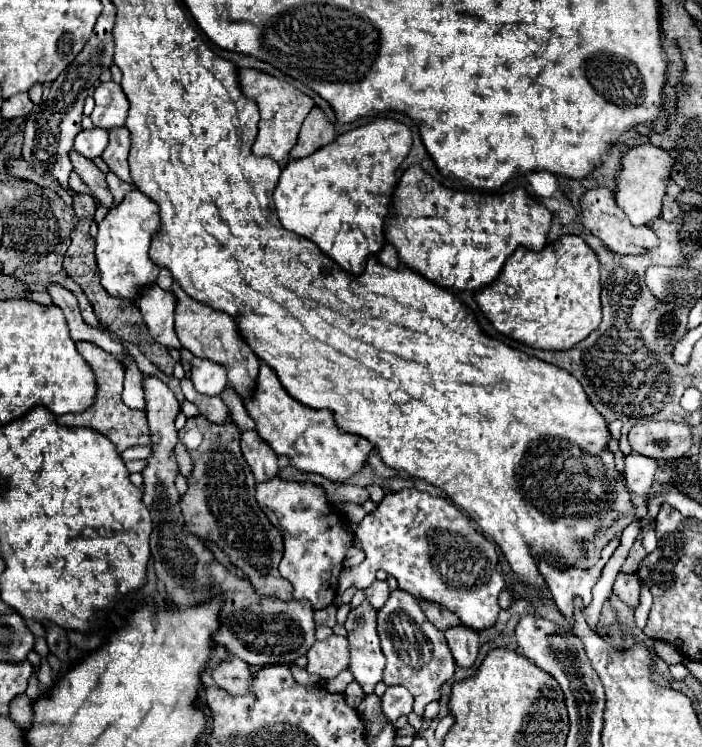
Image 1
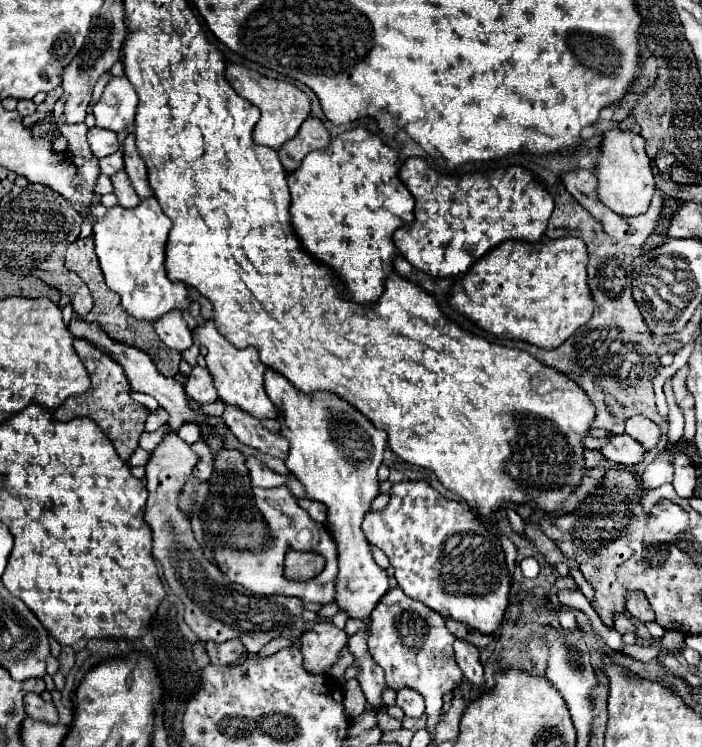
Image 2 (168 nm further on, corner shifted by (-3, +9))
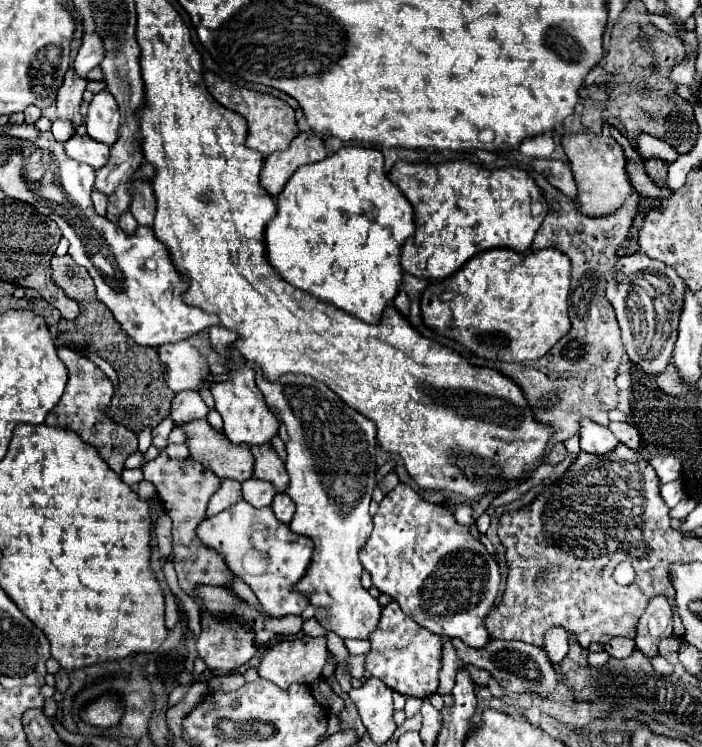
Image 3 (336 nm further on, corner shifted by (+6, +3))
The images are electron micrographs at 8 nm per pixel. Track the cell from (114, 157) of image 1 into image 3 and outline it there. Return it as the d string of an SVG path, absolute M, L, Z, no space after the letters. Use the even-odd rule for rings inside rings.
M137 181L133 185L133 207L131 207L133 217L137 219L139 225L153 227L153 217L155 217L155 193L153 187L147 183Z

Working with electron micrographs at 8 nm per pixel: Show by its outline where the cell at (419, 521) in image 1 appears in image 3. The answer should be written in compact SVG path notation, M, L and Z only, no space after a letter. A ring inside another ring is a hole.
M397 485L383 497L377 513L373 515L373 525L375 527L369 543L361 549L359 555L361 565L365 571L369 571L373 585L381 593L393 597L407 617L411 617L415 623L429 629L431 633L461 639L465 645L475 649L485 647L485 643L489 641L489 633L483 625L483 619L495 603L501 575L497 561L485 551L483 543L469 533L469 527L459 525L449 509L445 509L443 505L427 503L407 485Z

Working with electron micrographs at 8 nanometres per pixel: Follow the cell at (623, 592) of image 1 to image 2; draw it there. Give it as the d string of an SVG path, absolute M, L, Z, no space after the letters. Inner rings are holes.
M628 591L628 595L626 595L626 609L640 621L654 621L654 611L650 609L650 603L644 597L646 595L642 591L638 591L638 593Z

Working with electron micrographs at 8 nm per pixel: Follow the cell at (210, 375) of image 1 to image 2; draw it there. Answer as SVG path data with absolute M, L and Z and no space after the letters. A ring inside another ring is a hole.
M192 367L192 373L188 377L188 385L186 385L186 395L194 401L198 401L200 405L204 403L212 403L218 399L218 391L214 389L214 377L208 371L208 367Z

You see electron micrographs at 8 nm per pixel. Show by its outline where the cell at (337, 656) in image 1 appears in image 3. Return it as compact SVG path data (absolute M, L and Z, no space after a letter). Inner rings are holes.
M297 637L297 639L287 639L287 641L279 641L269 645L261 665L257 667L259 677L275 683L277 687L285 689L291 683L313 683L321 677L323 665L327 663L327 639L325 637Z

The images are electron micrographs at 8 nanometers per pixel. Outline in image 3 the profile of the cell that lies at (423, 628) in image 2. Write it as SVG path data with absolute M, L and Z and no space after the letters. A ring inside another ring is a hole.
M393 601L381 611L381 621L377 631L369 637L371 651L367 655L367 671L381 679L389 689L407 695L407 697L429 697L439 687L439 669L441 669L441 643L439 635L423 629L413 623L401 607Z

